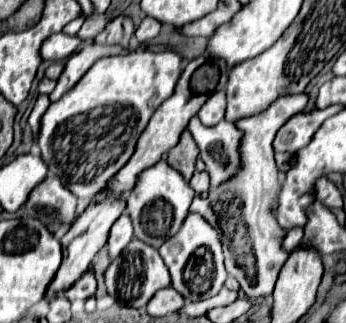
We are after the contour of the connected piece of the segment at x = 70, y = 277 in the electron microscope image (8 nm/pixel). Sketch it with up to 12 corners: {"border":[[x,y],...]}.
{"border":[[124,200],[90,204],[62,236],[46,300],[74,284],[106,244]]}

